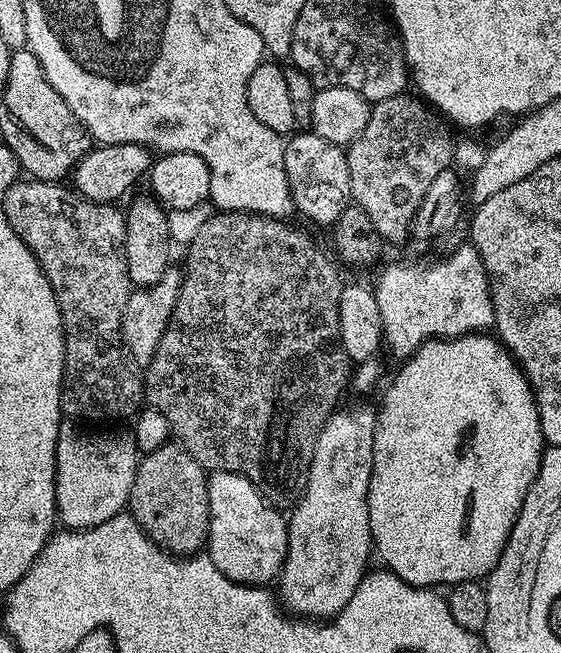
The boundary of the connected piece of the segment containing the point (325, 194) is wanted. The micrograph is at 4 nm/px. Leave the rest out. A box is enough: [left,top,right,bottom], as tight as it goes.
[284,130,352,225]

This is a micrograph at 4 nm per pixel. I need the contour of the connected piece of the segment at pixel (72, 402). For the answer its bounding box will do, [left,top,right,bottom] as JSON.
[2,179,145,426]

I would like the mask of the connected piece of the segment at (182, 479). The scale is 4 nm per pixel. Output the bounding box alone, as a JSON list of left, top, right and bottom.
[127,443,210,556]

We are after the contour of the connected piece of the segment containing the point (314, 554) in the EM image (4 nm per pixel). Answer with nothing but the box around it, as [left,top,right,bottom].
[278,408,376,622]

